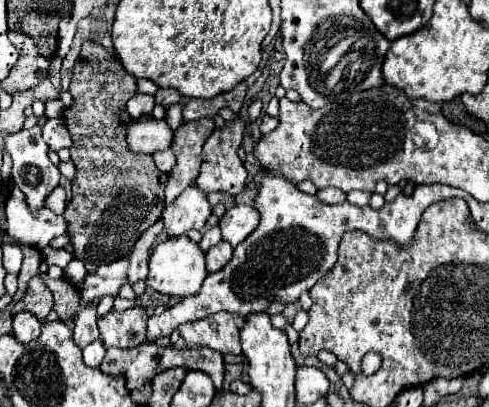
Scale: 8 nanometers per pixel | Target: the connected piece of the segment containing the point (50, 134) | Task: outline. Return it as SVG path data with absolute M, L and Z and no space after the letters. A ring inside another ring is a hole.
M62 117L48 119L46 125L42 127L42 133L44 133L46 145L48 145L50 149L54 149L54 151L72 145L72 139L70 139L70 135L68 135L68 129L66 129Z

